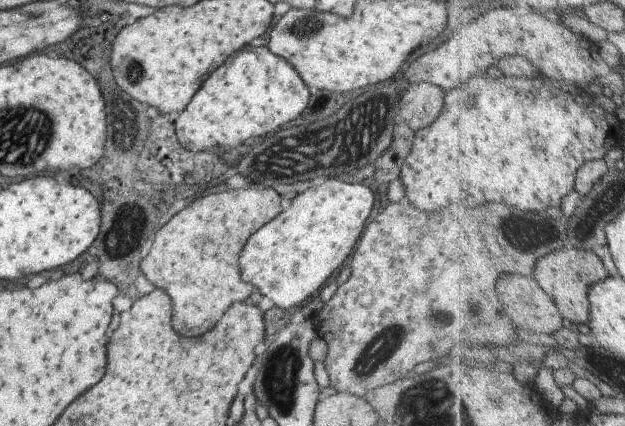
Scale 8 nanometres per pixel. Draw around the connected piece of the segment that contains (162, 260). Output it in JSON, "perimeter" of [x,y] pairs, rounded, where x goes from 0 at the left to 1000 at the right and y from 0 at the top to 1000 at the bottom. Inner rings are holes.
{"perimeter":[[[430,434],[365,444],[355,455],[307,465],[246,549],[240,592],[227,606],[227,615],[222,613],[222,629],[227,629],[229,646],[237,653],[237,662],[243,662],[243,671],[259,676],[275,704],[275,737],[288,742],[288,761],[278,761],[282,779],[291,789],[320,789],[323,779],[333,779],[371,709],[387,709],[403,685],[403,671],[384,657],[378,620],[381,592],[387,587],[394,559],[406,540],[419,535],[419,526],[435,516],[445,498],[451,498],[454,481],[448,458]]]}

